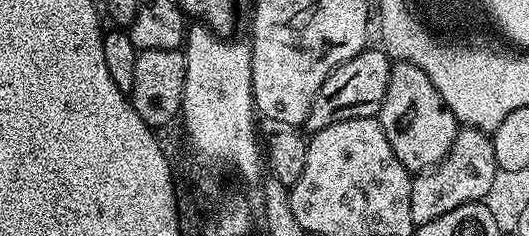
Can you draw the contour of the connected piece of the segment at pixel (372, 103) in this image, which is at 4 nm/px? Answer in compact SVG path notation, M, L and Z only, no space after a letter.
M368 47L353 59L341 63L341 67L334 69L325 79L325 83L321 83L307 116L306 128L318 131L332 121L348 121L354 117L375 117L385 99L385 91L389 87L392 64L392 58L388 57L382 48L374 49L374 47Z

